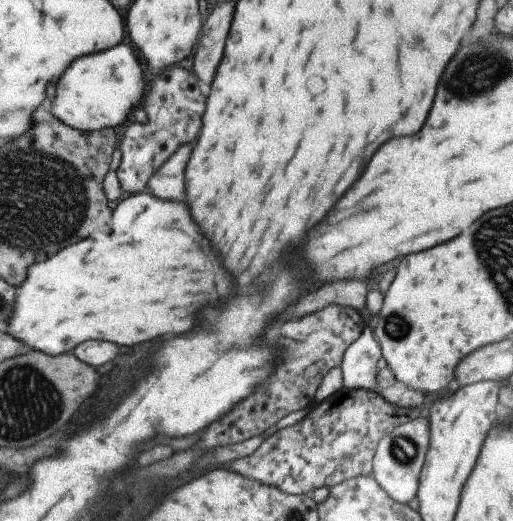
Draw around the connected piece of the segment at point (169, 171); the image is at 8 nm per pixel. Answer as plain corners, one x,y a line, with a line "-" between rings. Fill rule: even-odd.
179,146
172,156
150,176
145,190
148,190
152,196
158,196
160,200
176,200
180,190
180,202
182,202
184,198
182,172
184,172
188,154
190,154
188,146

